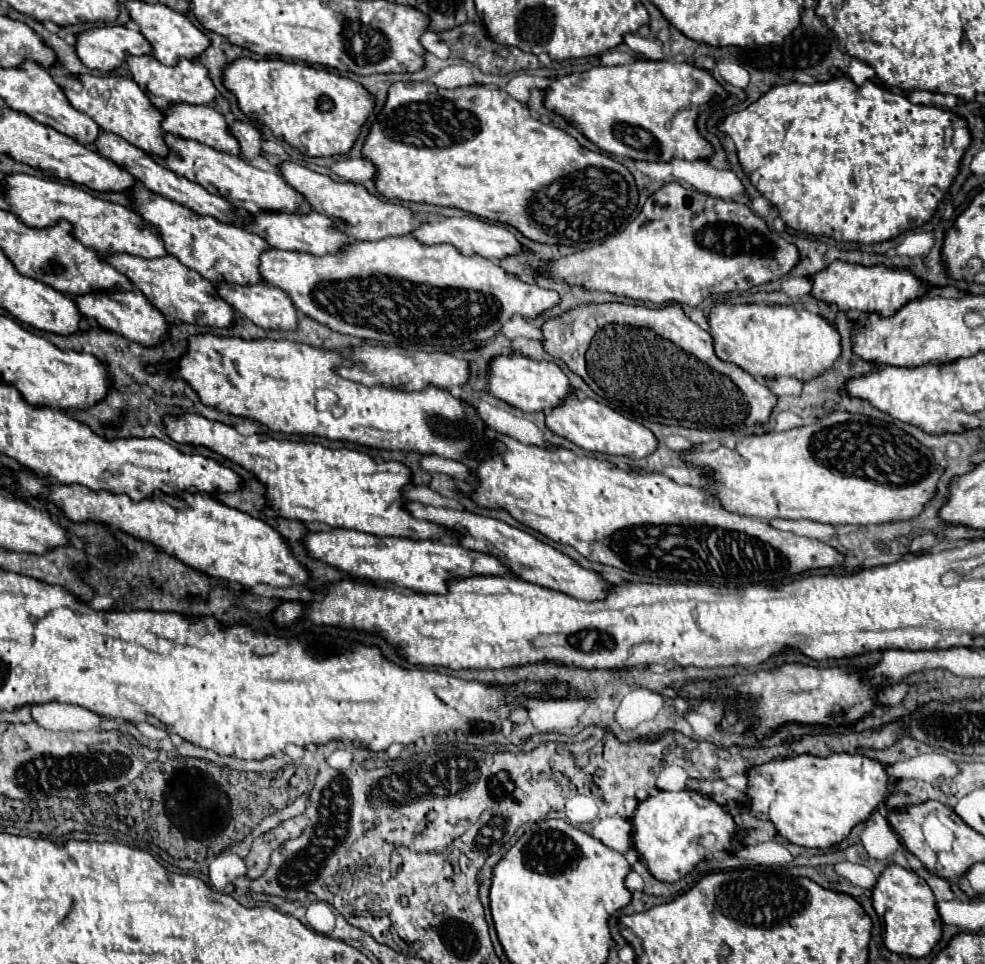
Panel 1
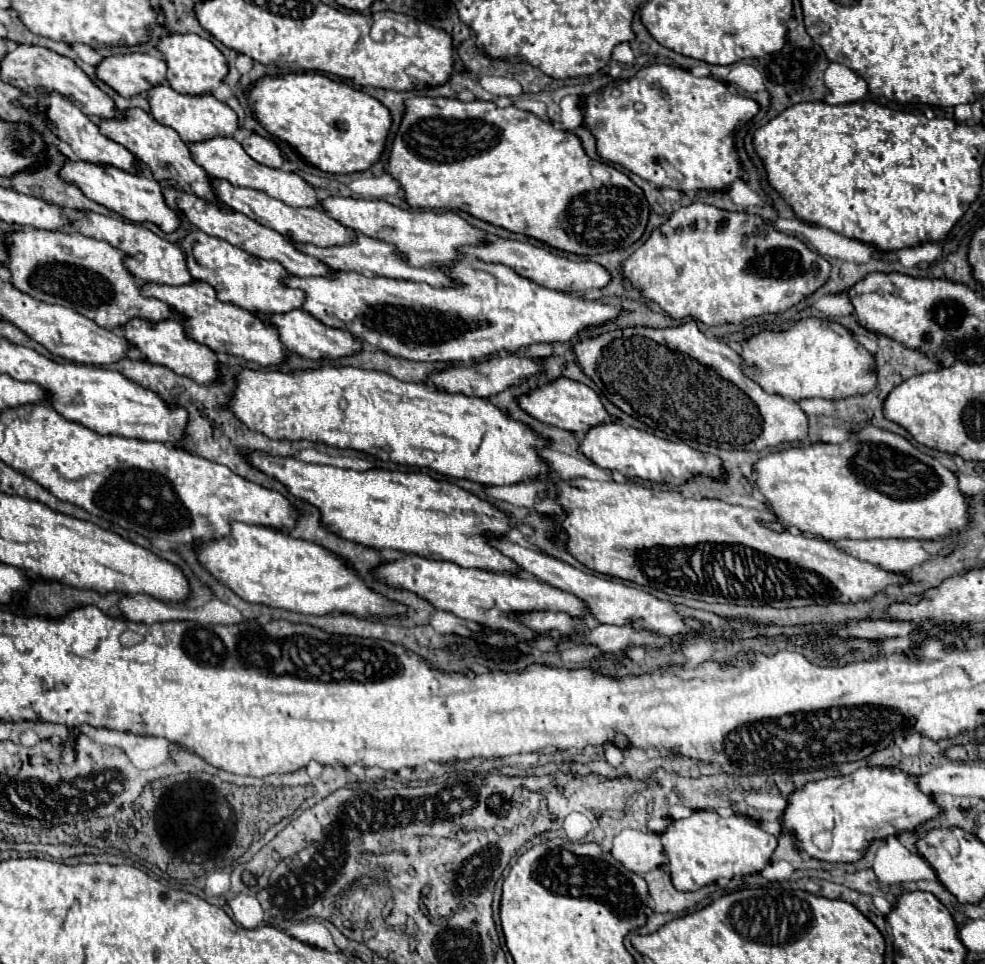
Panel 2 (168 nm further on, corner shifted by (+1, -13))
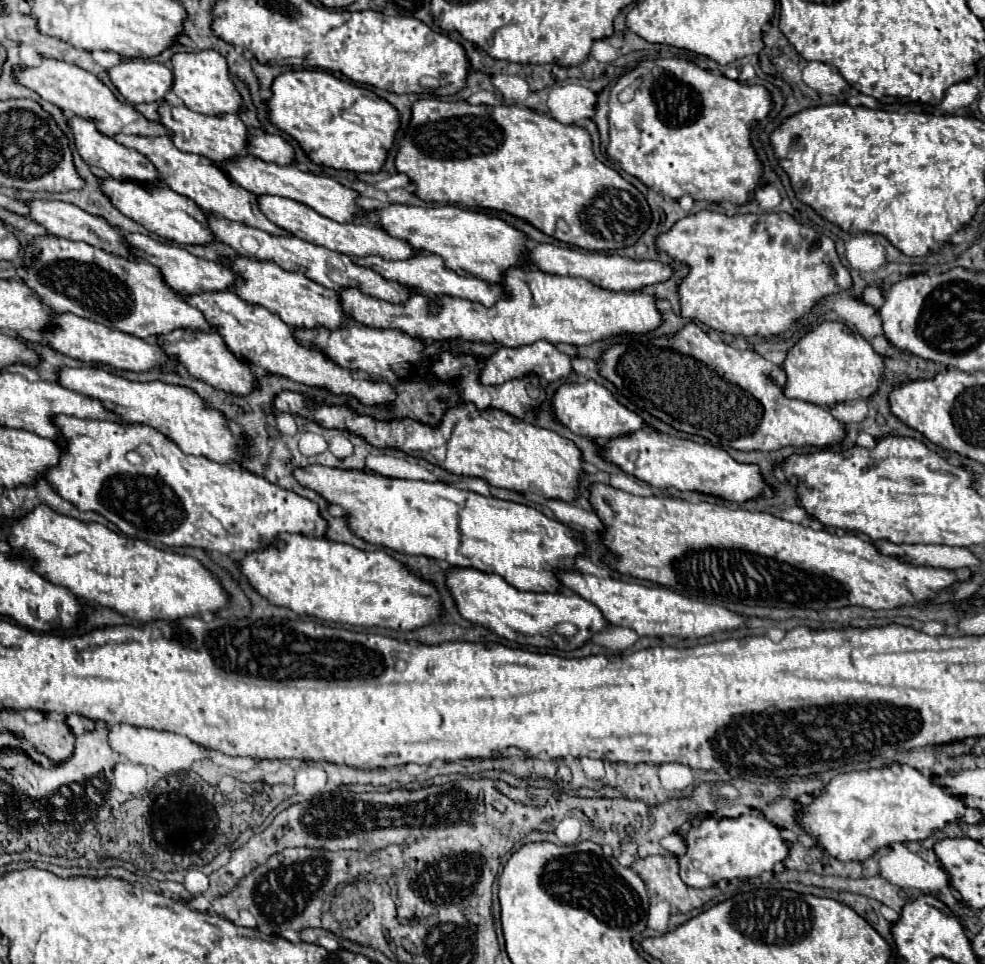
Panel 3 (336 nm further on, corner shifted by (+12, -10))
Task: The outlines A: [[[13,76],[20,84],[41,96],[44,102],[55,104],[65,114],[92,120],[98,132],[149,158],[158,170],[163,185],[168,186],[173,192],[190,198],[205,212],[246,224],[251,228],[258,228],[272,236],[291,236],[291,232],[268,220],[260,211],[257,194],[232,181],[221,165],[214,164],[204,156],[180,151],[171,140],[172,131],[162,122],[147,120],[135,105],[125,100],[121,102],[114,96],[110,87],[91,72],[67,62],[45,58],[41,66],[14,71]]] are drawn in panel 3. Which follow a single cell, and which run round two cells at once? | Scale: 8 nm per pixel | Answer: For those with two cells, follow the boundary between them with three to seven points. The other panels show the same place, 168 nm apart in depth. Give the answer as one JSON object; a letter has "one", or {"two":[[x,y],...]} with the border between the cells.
{"A":{"two":[[170,137],[167,135],[148,136],[118,133],[113,138]]}}

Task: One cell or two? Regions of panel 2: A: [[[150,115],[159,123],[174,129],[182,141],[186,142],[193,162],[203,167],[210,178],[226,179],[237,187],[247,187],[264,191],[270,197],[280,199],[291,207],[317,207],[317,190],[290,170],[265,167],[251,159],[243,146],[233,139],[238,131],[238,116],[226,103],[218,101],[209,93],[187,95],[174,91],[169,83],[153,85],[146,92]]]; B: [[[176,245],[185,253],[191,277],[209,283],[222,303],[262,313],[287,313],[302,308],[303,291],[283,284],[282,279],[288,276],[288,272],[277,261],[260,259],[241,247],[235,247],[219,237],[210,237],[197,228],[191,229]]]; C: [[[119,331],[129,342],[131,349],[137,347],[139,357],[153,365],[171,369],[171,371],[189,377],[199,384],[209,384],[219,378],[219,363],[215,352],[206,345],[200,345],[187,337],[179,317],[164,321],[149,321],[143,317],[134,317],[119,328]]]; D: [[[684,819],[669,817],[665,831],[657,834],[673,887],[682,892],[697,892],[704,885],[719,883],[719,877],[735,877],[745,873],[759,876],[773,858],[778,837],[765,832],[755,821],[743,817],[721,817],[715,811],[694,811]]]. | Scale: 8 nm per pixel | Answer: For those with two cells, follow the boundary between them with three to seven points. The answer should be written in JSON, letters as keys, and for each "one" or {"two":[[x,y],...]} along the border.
{"A":{"two":[[232,136],[213,136],[187,144]]},"B":"one","C":"one","D":"one"}

